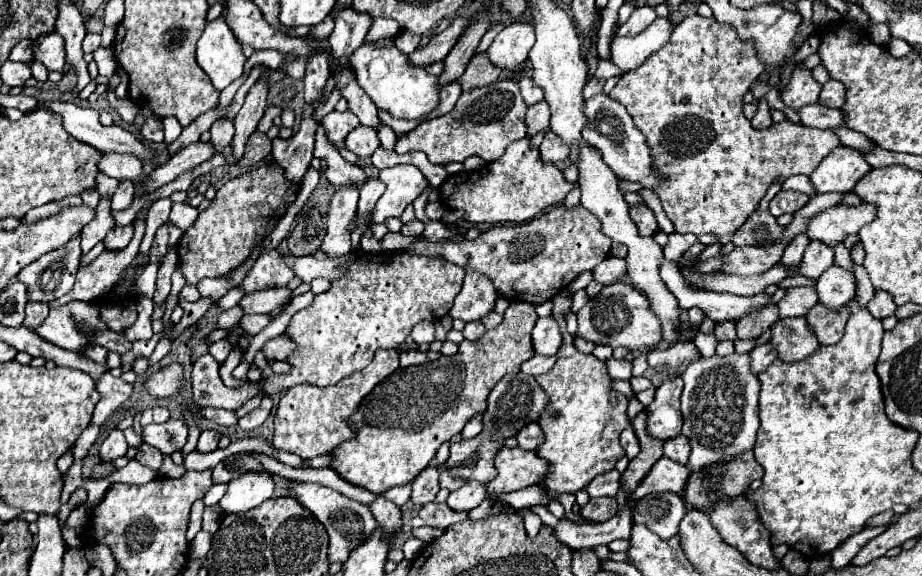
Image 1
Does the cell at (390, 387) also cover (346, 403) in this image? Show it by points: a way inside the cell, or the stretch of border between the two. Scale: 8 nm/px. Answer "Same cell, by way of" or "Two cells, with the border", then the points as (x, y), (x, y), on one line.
Two cells, with the border (342, 443), (349, 441), (353, 437), (353, 431), (348, 425), (348, 417), (357, 411), (360, 401), (380, 381), (389, 377), (399, 367)

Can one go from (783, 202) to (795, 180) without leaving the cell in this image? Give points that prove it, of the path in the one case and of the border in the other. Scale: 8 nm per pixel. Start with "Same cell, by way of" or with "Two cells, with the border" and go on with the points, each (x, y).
Two cells, with the border (782, 190), (801, 191), (807, 193), (810, 196)

